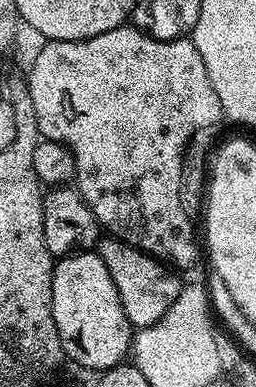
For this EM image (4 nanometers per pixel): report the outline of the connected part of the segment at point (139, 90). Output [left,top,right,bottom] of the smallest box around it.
[26,23,222,270]

